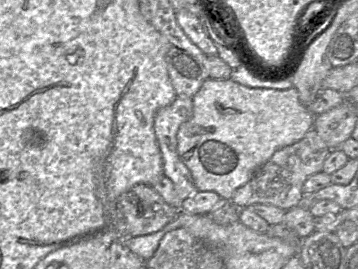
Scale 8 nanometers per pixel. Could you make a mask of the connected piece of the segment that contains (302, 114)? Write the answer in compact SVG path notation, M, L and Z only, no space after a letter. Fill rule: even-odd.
M206 79L192 97L193 115L177 133L177 151L192 174L197 191L216 192L231 200L235 190L246 184L279 149L301 140L313 128L314 115L299 101L297 90L249 88L230 79Z

